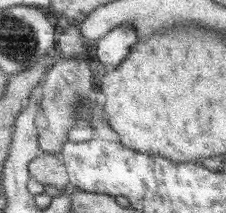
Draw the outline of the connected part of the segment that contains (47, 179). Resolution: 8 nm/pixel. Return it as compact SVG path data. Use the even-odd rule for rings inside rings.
M40 152L28 164L30 176L41 185L70 189L62 156Z

